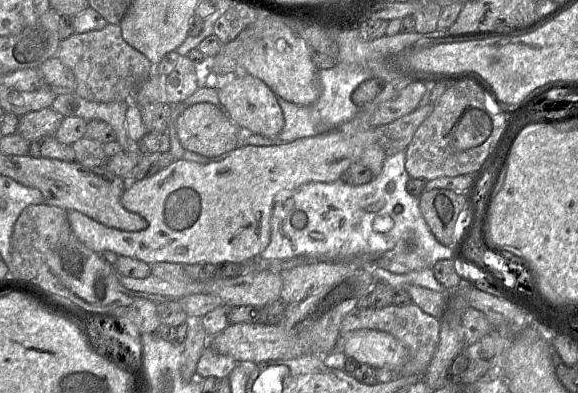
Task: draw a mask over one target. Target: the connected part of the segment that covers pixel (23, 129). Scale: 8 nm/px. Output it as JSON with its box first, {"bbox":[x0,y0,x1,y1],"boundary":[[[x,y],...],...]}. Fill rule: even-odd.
{"bbox":[16,107,64,142],"boundary":[[[52,107],[29,112],[20,117],[16,133],[29,142],[44,136],[55,135],[63,119],[64,116]]]}

